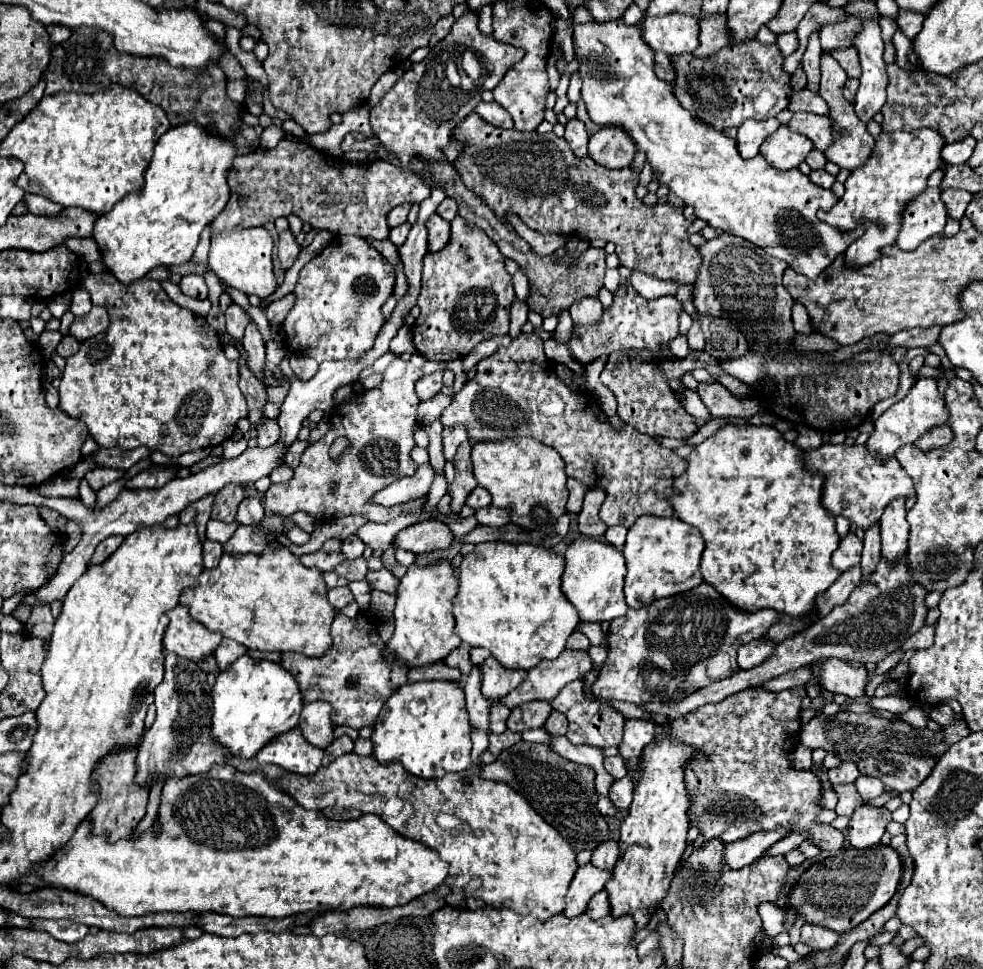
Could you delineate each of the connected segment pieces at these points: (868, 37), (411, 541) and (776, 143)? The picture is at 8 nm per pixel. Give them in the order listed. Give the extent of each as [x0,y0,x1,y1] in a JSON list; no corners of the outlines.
[[855,20,887,122],[395,520,455,554],[761,126,813,170]]

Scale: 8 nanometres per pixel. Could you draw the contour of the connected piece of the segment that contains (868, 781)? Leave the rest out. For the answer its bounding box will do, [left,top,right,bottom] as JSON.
[857,776,885,800]

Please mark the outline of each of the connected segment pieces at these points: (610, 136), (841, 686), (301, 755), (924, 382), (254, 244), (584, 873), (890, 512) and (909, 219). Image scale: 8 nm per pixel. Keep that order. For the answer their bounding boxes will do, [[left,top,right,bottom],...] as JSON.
[[589,130,635,170],[813,658,867,698],[255,728,323,774],[867,378,949,460],[209,228,277,300],[563,864,611,918],[881,498,907,564],[897,188,947,250]]

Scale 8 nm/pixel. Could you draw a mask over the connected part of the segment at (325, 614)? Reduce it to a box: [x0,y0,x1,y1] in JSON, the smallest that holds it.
[179,540,335,656]

